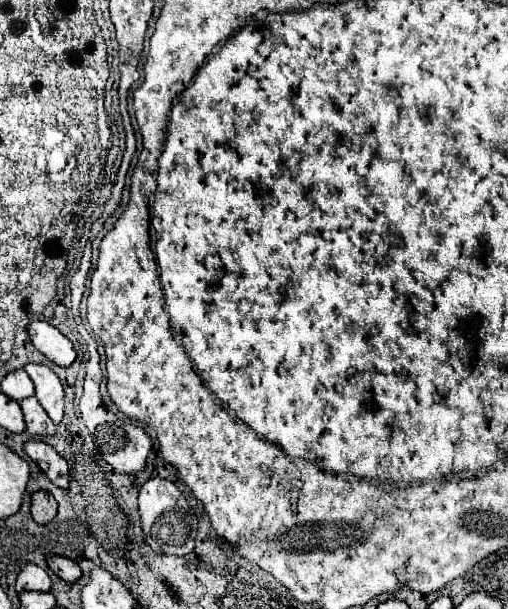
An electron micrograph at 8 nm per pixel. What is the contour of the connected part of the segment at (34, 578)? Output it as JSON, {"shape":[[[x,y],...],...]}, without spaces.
{"shape":[[[26,564],[16,580],[16,592],[46,592],[50,590],[50,576],[36,564]]]}

